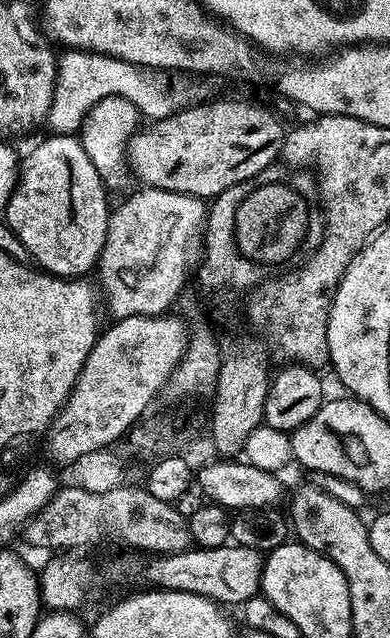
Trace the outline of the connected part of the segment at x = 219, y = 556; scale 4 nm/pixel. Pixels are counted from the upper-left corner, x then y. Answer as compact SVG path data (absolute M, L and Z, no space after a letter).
M236 545L223 547L197 547L187 551L176 551L170 555L142 553L132 549L117 553L114 559L96 567L89 559L77 557L53 557L39 571L41 602L50 612L77 613L84 603L89 603L105 583L114 583L125 589L156 589L159 591L182 591L195 593L216 603L244 605L261 587L262 552Z

